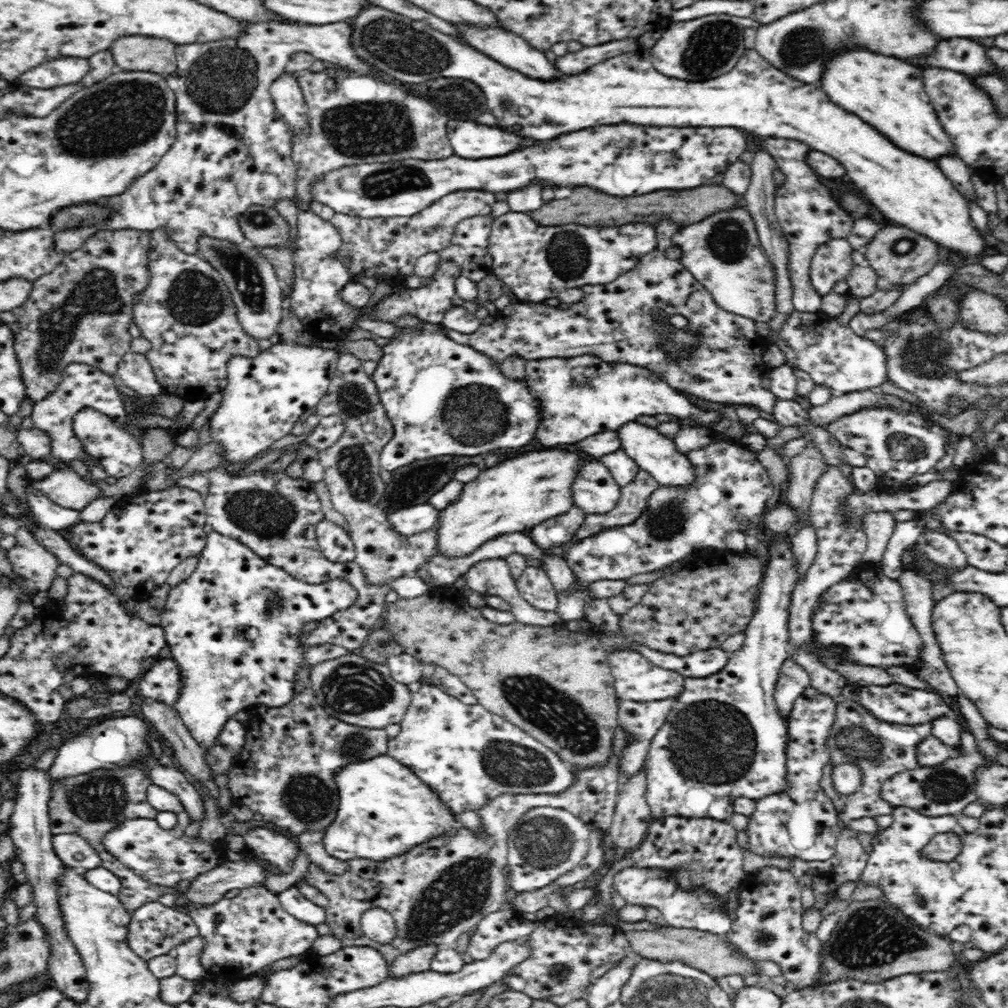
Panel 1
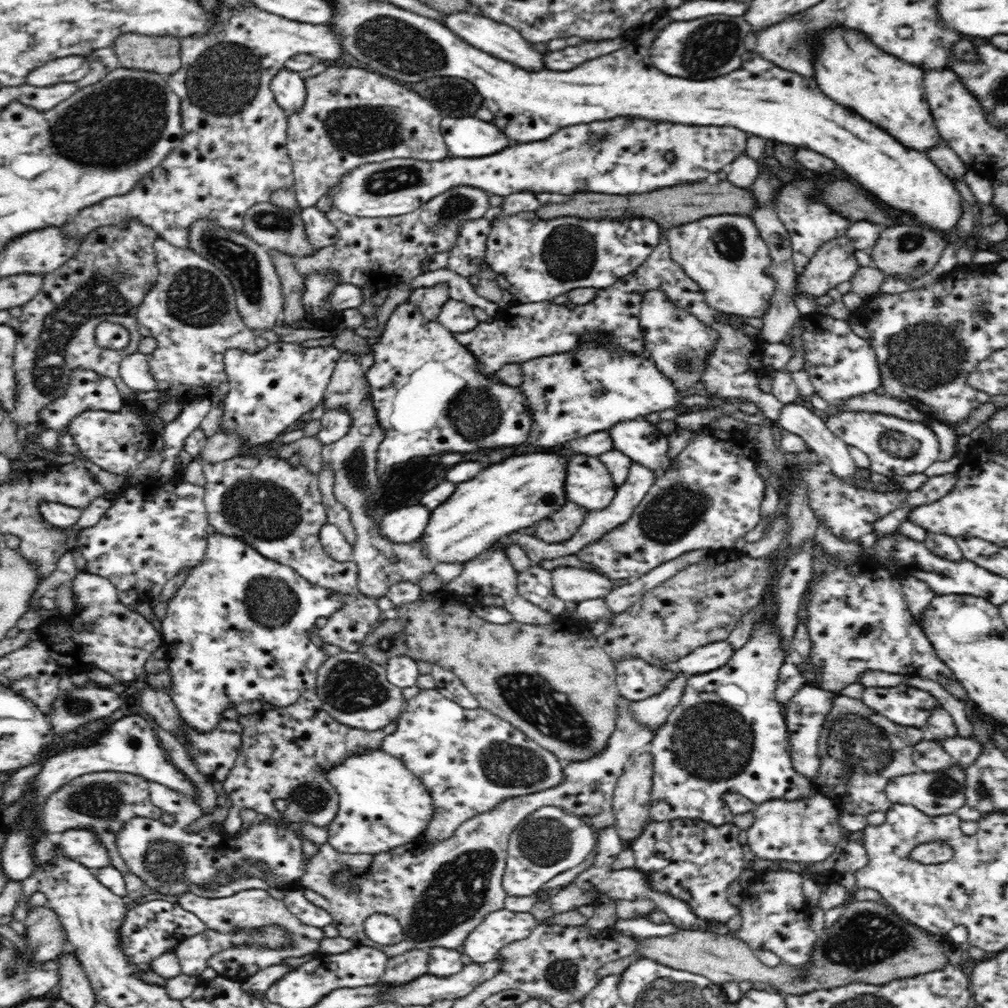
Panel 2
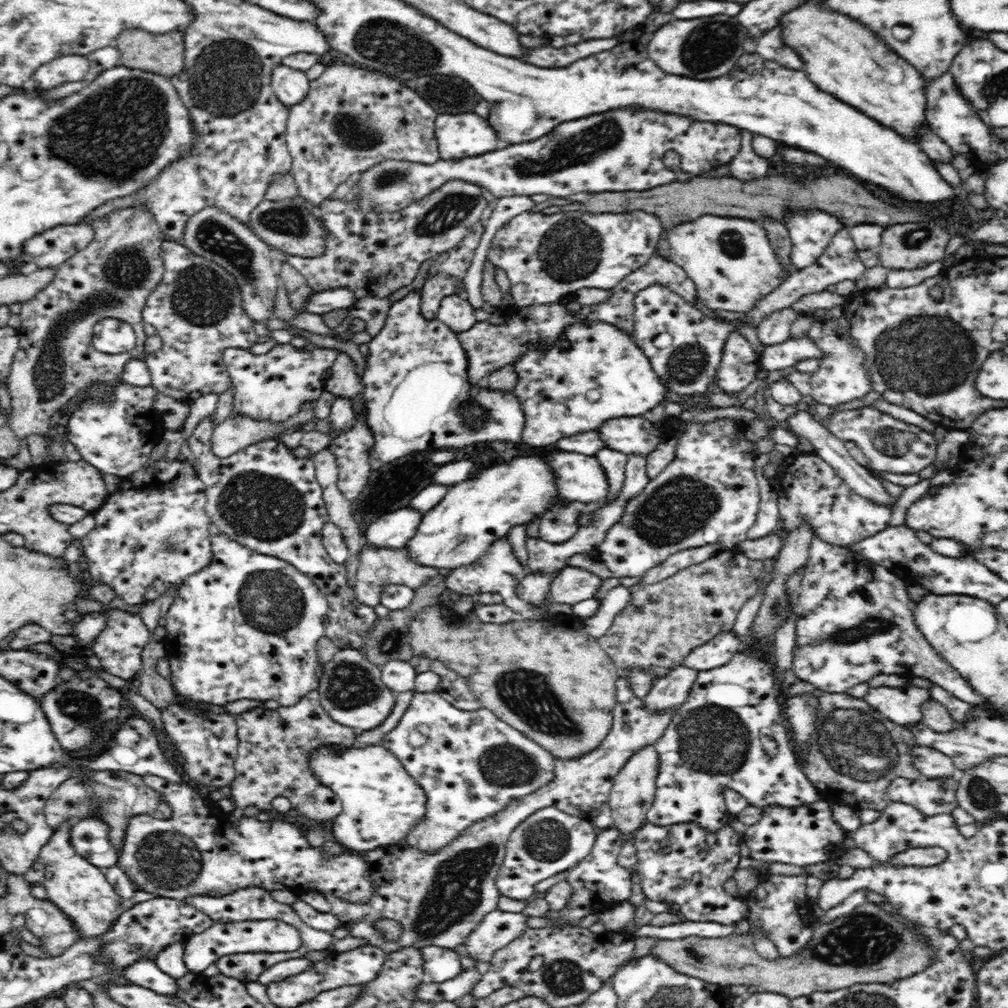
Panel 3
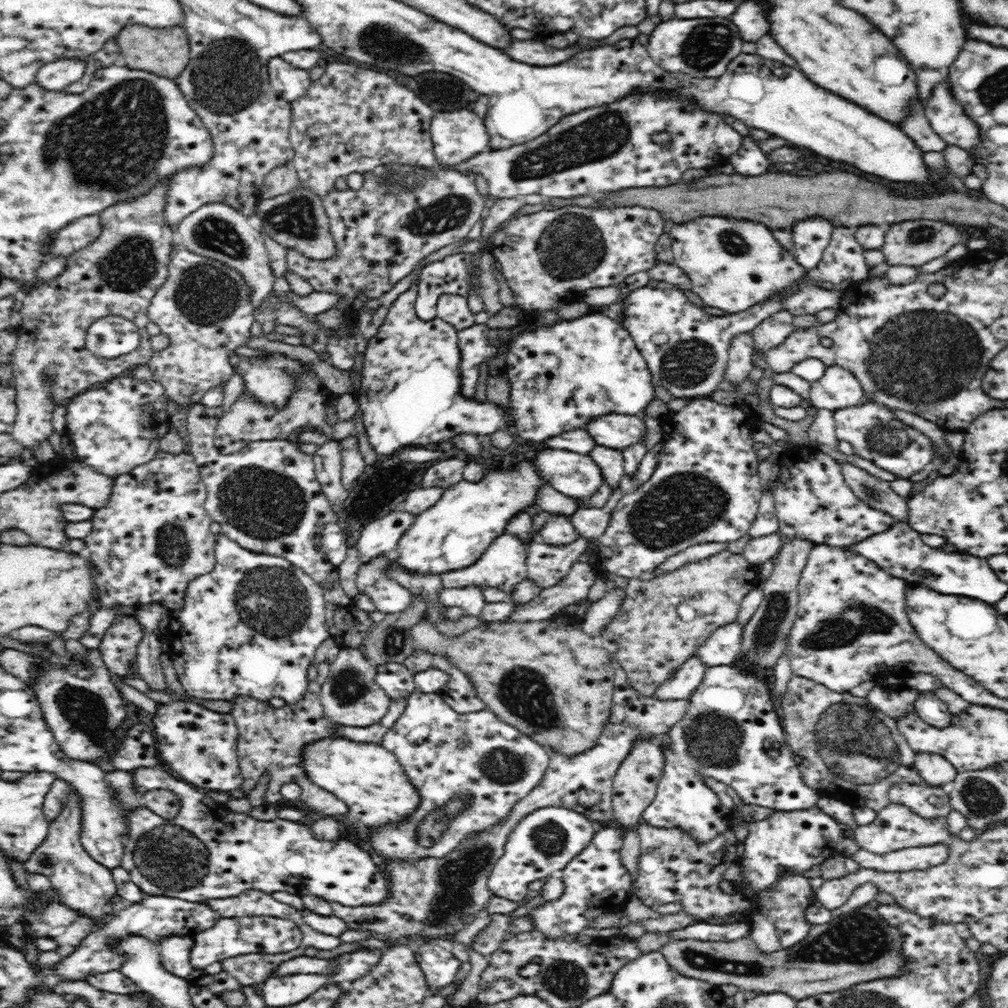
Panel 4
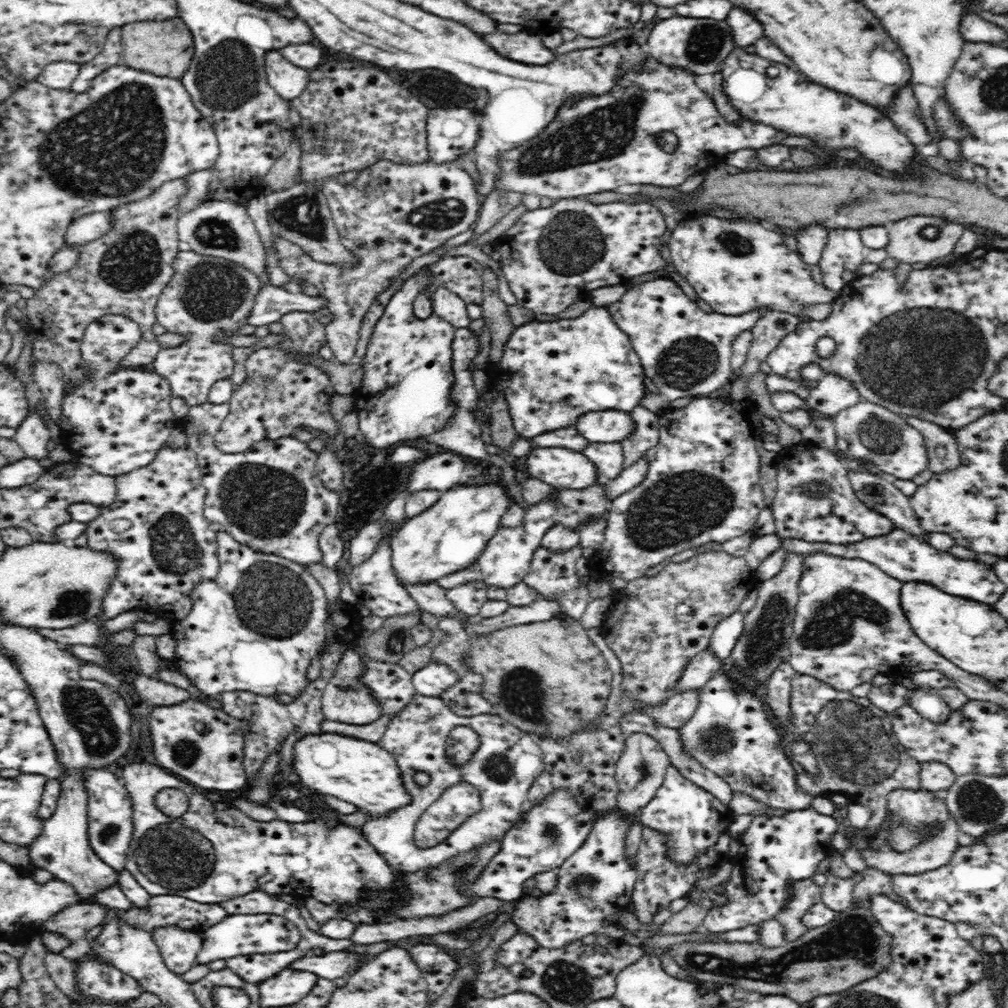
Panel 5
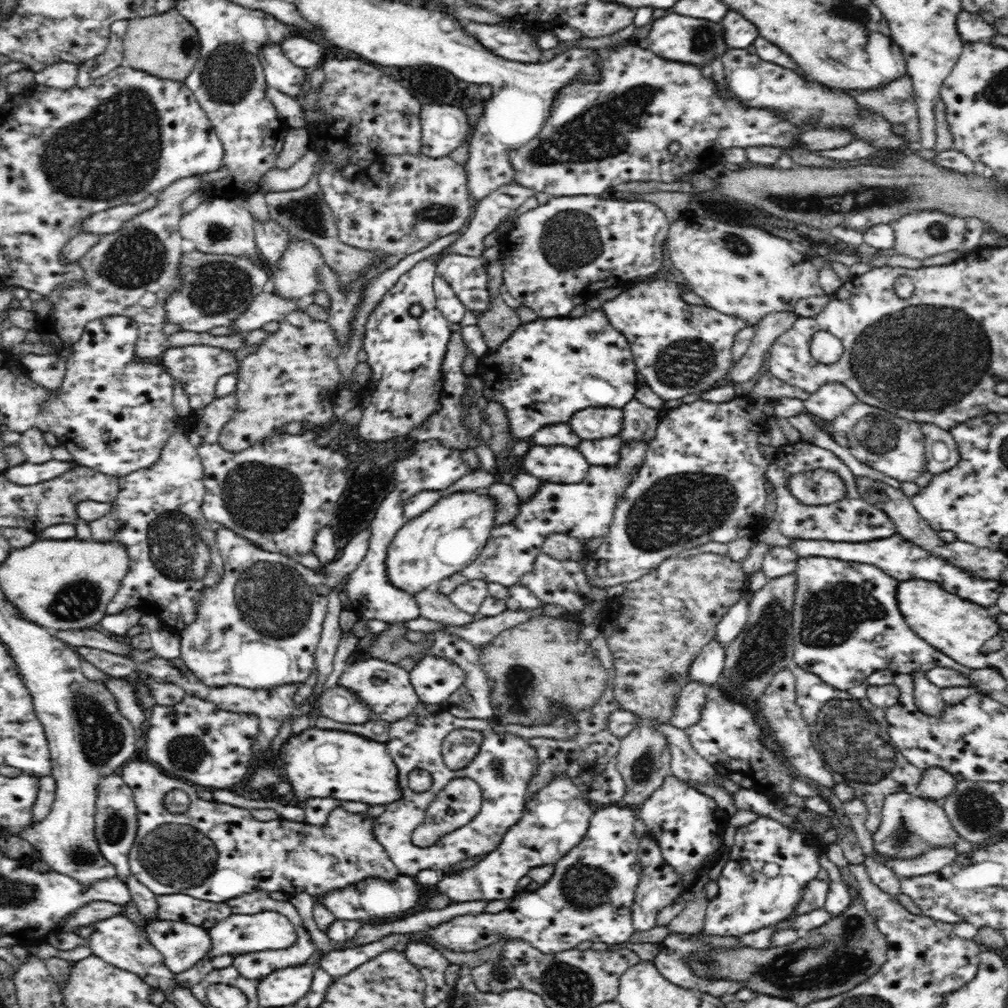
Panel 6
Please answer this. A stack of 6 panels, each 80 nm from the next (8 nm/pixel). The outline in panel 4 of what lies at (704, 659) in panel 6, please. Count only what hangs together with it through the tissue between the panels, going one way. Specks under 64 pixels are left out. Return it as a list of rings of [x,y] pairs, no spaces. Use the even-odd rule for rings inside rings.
[[[698,657],[689,658],[666,683],[658,686],[652,697],[662,701],[688,699],[702,683],[704,672],[706,665]]]

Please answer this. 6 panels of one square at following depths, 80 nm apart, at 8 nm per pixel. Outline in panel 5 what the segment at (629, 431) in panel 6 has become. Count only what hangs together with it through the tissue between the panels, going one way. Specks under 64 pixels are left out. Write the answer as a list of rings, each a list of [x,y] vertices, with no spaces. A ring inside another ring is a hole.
[[[640,405],[630,412],[630,417],[636,423],[636,430],[634,430],[636,434],[621,444],[624,453],[623,462],[626,468],[634,466],[648,450],[657,446],[660,440],[659,415],[653,414]]]

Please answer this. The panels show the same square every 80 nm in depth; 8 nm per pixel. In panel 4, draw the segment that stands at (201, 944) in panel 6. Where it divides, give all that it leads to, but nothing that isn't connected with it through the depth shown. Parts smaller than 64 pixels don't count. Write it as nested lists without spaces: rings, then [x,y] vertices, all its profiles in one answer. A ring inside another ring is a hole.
[[[189,936],[164,937],[160,946],[162,966],[170,974],[186,978],[195,969],[190,965],[190,950],[193,948],[193,939]]]

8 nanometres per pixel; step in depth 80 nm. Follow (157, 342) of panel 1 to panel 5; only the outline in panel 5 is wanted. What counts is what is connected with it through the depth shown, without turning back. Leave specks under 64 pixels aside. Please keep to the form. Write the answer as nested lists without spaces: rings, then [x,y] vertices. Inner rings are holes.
[[[192,250],[178,251],[172,262],[172,278],[166,288],[160,292],[154,306],[156,320],[167,332],[173,332],[184,337],[178,346],[161,349],[156,358],[148,366],[152,371],[166,378],[170,383],[170,393],[173,397],[180,397],[186,401],[188,407],[199,406],[207,402],[207,394],[211,386],[218,380],[229,379],[234,370],[232,349],[234,346],[228,338],[241,335],[240,328],[249,324],[258,291],[260,279],[246,271],[244,267],[224,258],[204,256]]]

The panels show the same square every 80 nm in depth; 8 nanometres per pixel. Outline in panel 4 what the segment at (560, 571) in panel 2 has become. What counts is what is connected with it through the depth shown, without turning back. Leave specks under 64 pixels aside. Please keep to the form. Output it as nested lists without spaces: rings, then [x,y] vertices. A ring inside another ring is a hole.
[[[576,561],[558,584],[542,589],[534,600],[516,605],[509,620],[512,622],[548,620],[554,613],[563,611],[568,605],[584,601],[596,579],[593,567]]]

